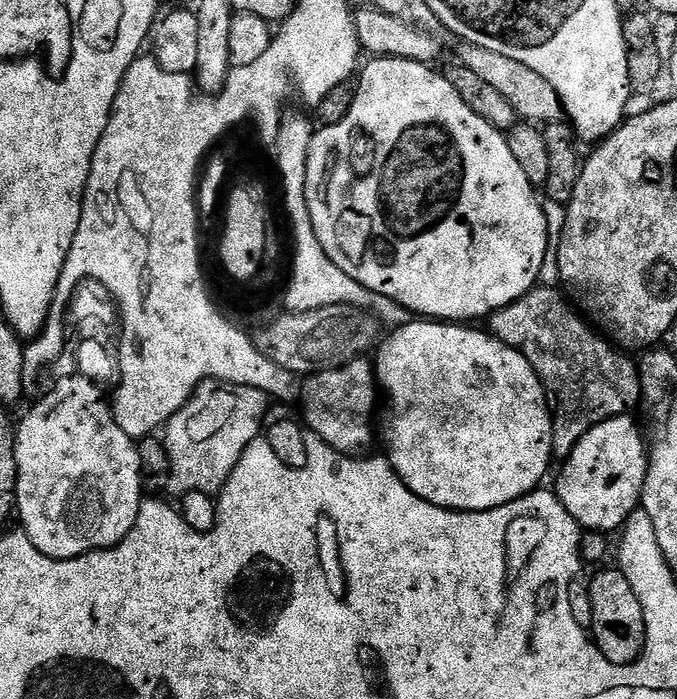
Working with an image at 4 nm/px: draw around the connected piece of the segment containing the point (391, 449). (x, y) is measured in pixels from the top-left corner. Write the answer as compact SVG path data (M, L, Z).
M416 318L412 323L404 324L395 329L388 341L385 339L379 345L374 356L374 367L379 387L392 399L392 413L384 424L384 440L388 443L386 455L392 464L392 469L402 478L404 485L418 498L430 502L439 508L450 508L458 512L485 512L494 510L498 506L506 506L527 492L535 492L541 487L548 467L554 461L554 447L552 444L553 413L550 411L550 396L540 379L540 373L535 366L520 352L519 348L512 348L503 344L487 331L475 332L475 327L465 326L460 322L433 322L428 318Z

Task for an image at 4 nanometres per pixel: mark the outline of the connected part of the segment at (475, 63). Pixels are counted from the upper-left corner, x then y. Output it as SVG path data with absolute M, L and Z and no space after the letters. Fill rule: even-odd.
M467 42L461 43L460 46L459 63L474 70L474 74L479 74L486 82L490 82L494 90L506 94L506 100L514 106L517 117L528 122L551 122L565 115L565 105L560 100L560 95L556 93L554 86L550 86L550 82L546 82L546 78L542 78L542 74L538 74L538 70L530 70L530 66L522 66L518 58L507 52L486 50L482 46Z

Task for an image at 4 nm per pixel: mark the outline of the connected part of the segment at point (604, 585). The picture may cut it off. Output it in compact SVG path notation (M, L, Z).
M605 567L590 580L594 622L591 635L600 647L600 653L610 662L619 666L632 666L644 654L644 646L648 642L648 623L644 617L644 602L641 593L630 586L627 575L623 571Z

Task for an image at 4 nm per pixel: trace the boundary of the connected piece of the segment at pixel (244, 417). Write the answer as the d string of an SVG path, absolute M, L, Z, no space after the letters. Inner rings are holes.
M205 380L186 406L182 406L182 410L178 410L166 425L166 443L172 467L168 488L177 494L220 493L250 442L261 435L268 404L270 398L260 388L231 384L225 380Z

